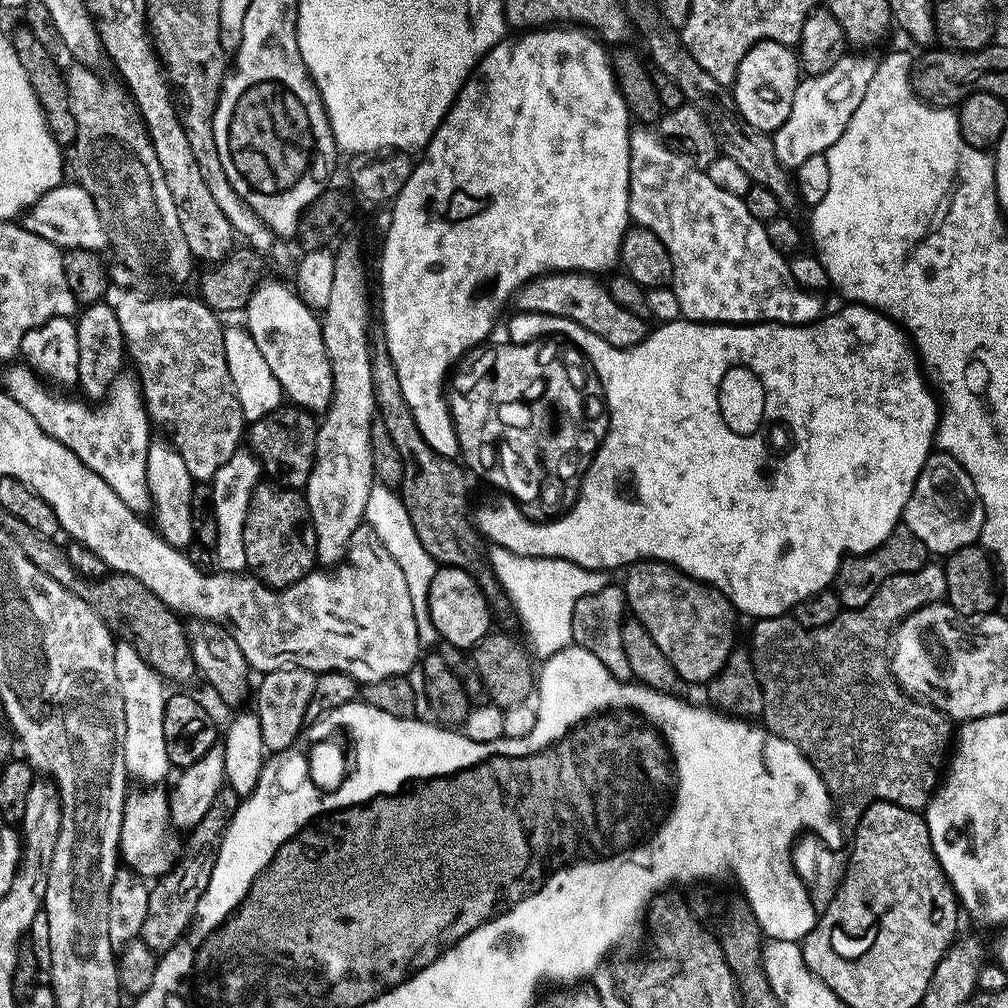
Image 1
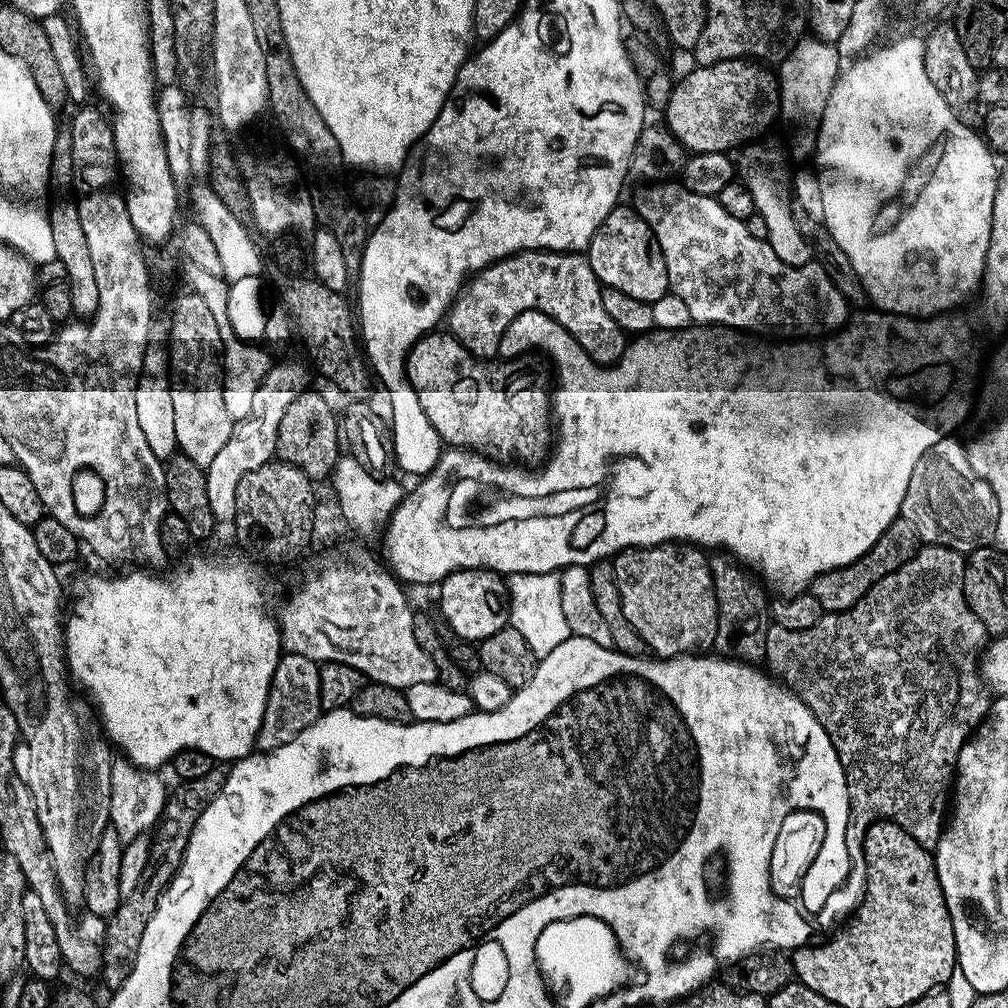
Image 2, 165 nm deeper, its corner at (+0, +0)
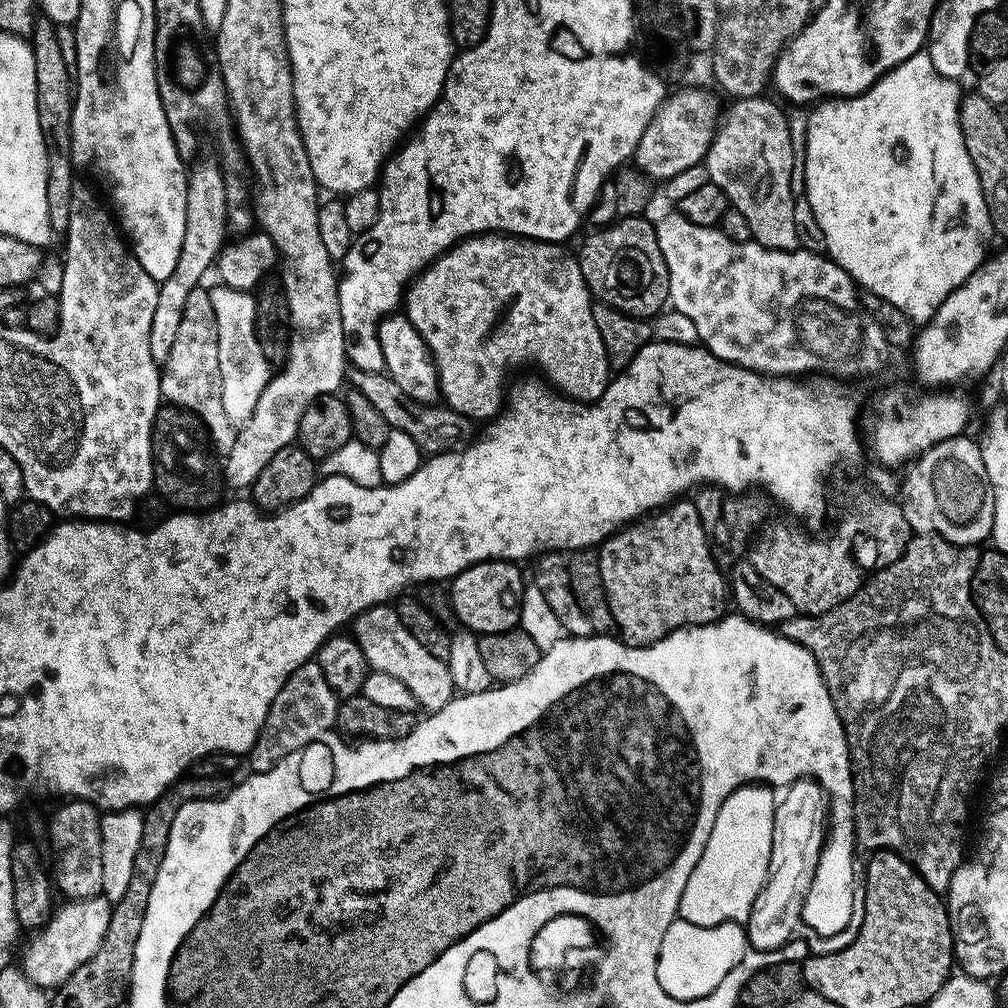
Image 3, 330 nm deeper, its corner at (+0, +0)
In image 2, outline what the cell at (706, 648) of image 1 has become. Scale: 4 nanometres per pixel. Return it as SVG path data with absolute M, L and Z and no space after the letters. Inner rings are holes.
M679 542L655 544L649 548L625 548L616 553L612 568L616 572L622 611L630 626L642 634L642 642L649 653L660 658L690 656L707 653L715 645L718 610L708 562L709 557L701 549Z

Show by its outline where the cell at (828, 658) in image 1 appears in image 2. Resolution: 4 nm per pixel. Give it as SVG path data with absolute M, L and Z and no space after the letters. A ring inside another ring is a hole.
M924 544L916 549L914 558L906 562L894 574L886 574L882 582L878 582L850 610L830 612L824 615L810 630L786 630L782 626L772 624L766 634L766 668L785 688L806 702L808 709L822 722L826 734L830 734L830 742L842 762L842 770L848 783L848 822L854 826L856 840L864 842L866 830L877 820L892 820L906 834L915 838L923 848L935 849L936 843L946 827L946 813L950 808L950 789L956 775L956 759L962 746L968 741L974 729L983 722L990 707L990 693L978 675L977 653L985 647L986 633L982 622L978 622L978 614L970 610L964 593L964 562L965 557L946 546Z

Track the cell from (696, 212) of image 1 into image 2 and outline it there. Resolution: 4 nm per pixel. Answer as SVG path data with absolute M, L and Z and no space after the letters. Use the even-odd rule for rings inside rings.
M656 182L651 186L644 186L644 189L636 196L634 207L636 213L650 226L650 230L654 230L654 238L658 238L658 246L662 250L668 271L669 289L675 296L682 298L682 302L686 302L686 306L690 306L690 318L697 325L714 324L722 328L743 330L748 334L763 334L768 338L823 338L840 331L849 319L850 305L844 301L842 294L838 294L834 282L830 282L826 270L822 270L820 264L813 262L806 266L794 266L792 268L786 262L782 262L782 258L778 258L778 254L774 254L774 250L768 245L767 240L754 238L749 233L745 221L734 218L731 214L726 214L726 210L722 210L717 197L694 194L680 182Z

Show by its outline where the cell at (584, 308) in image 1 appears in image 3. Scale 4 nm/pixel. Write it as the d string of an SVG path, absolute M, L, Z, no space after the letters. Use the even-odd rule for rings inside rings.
M515 234L469 236L467 240L461 240L459 244L455 244L453 248L442 253L411 284L407 285L402 308L410 318L414 330L418 330L418 334L424 339L429 352L432 353L432 361L436 364L436 373L440 379L440 396L447 407L452 408L458 414L467 416L473 422L479 422L479 420L484 420L483 422L491 421L500 415L502 405L506 400L504 375L507 374L508 368L516 368L519 364L526 363L527 360L533 360L545 372L543 375L550 381L551 387L567 396L569 400L595 402L602 398L602 394L610 383L610 369L606 346L602 346L602 334L598 334L598 326L594 326L594 314L592 313L594 297L588 291L586 282L582 278L579 259L573 253L571 256L564 248L567 247L560 242L529 240Z

